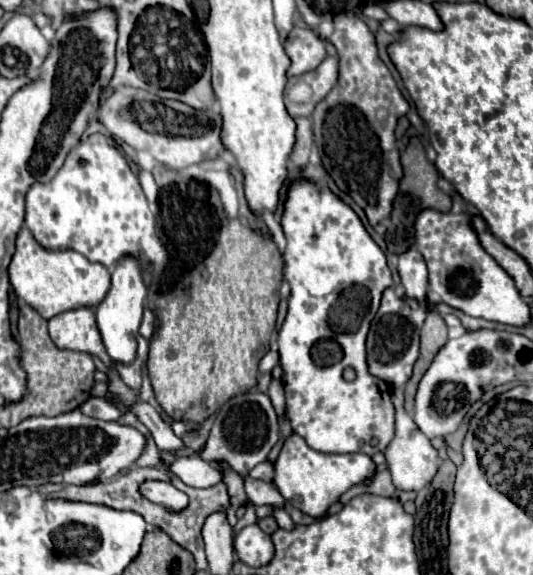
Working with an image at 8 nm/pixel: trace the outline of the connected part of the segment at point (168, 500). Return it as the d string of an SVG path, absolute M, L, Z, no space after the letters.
M145 480L141 486L139 486L139 492L155 502L155 504L163 504L171 510L183 510L187 506L187 496L177 490L175 486L171 486L169 482L163 482L163 480Z

